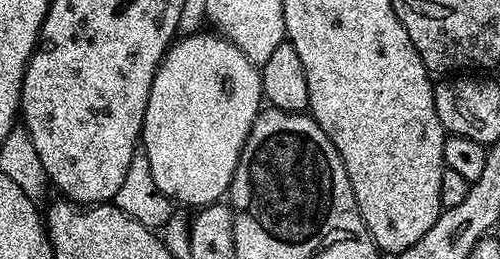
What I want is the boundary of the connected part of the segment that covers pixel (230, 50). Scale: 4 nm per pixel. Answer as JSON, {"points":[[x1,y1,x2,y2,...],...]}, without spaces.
{"points":[[200,31,182,36,180,39,174,40,173,44,169,46,165,57,161,60,160,67,157,69,155,79,151,83,151,95,147,99,147,111,141,128,140,144,143,146,147,163,151,167,151,179,155,179,155,187,163,195,167,195,170,201,174,203,182,201,185,205,193,205,192,207,218,204,228,194,235,175,235,167,239,163,239,155,243,151,247,135,255,123,257,114,263,108,261,75,258,66,254,65,251,59,247,59,247,55,243,55,243,51,239,51,239,47,235,47,235,43,231,43,216,31,208,32]]}

